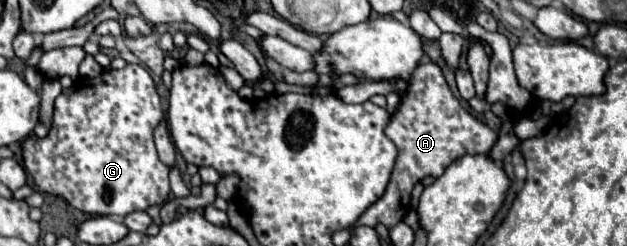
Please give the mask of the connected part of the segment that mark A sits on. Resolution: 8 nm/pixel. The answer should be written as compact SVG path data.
M420 63L414 69L400 107L390 117L384 133L388 135L388 139L394 141L398 159L384 195L364 211L356 225L374 227L376 223L384 223L386 227L394 227L408 213L410 193L418 181L428 175L440 177L446 167L462 155L488 153L496 141L496 131L492 131L484 121L472 117L452 95L436 63Z

